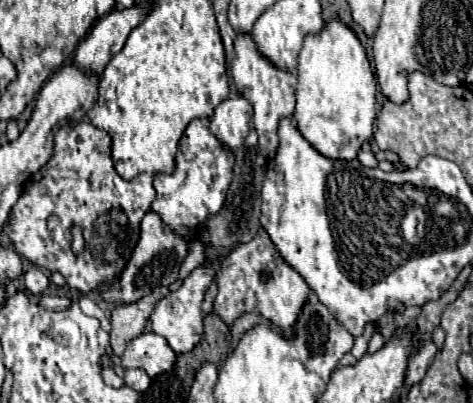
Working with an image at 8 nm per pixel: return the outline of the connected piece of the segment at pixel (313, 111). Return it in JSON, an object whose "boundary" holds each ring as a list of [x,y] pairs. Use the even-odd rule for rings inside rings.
{"boundary":[[[337,18],[325,22],[319,34],[309,34],[305,38],[297,72],[297,108],[293,120],[299,132],[327,158],[357,158],[357,150],[373,134],[377,102],[377,80],[359,36]]]}

